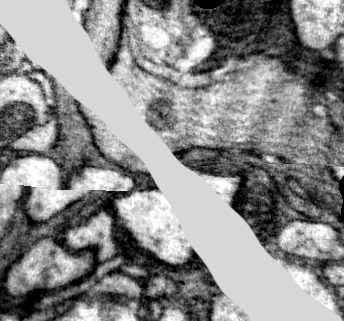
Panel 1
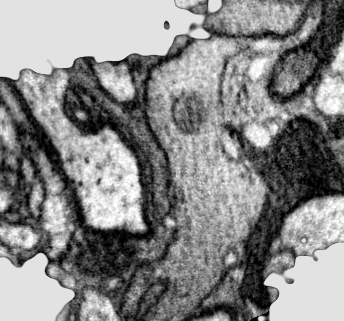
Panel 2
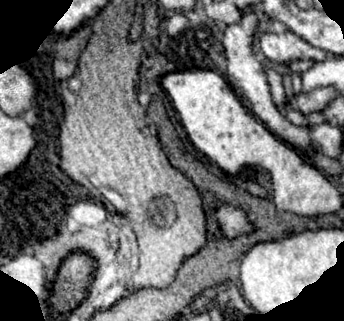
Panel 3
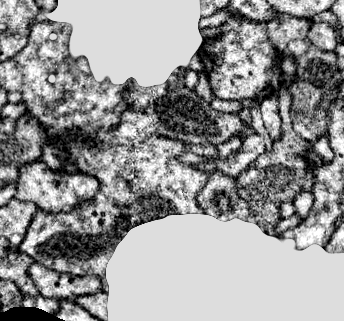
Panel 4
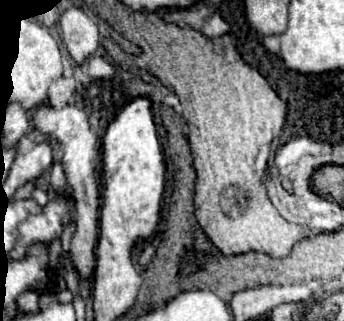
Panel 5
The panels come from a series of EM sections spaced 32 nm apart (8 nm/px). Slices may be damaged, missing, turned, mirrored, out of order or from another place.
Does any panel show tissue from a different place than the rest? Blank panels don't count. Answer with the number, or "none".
4

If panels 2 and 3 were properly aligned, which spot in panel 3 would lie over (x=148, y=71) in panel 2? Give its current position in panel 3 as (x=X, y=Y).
(x=206, y=239)

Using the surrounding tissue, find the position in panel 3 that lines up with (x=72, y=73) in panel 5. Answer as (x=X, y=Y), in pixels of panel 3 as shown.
(x=203, y=5)

